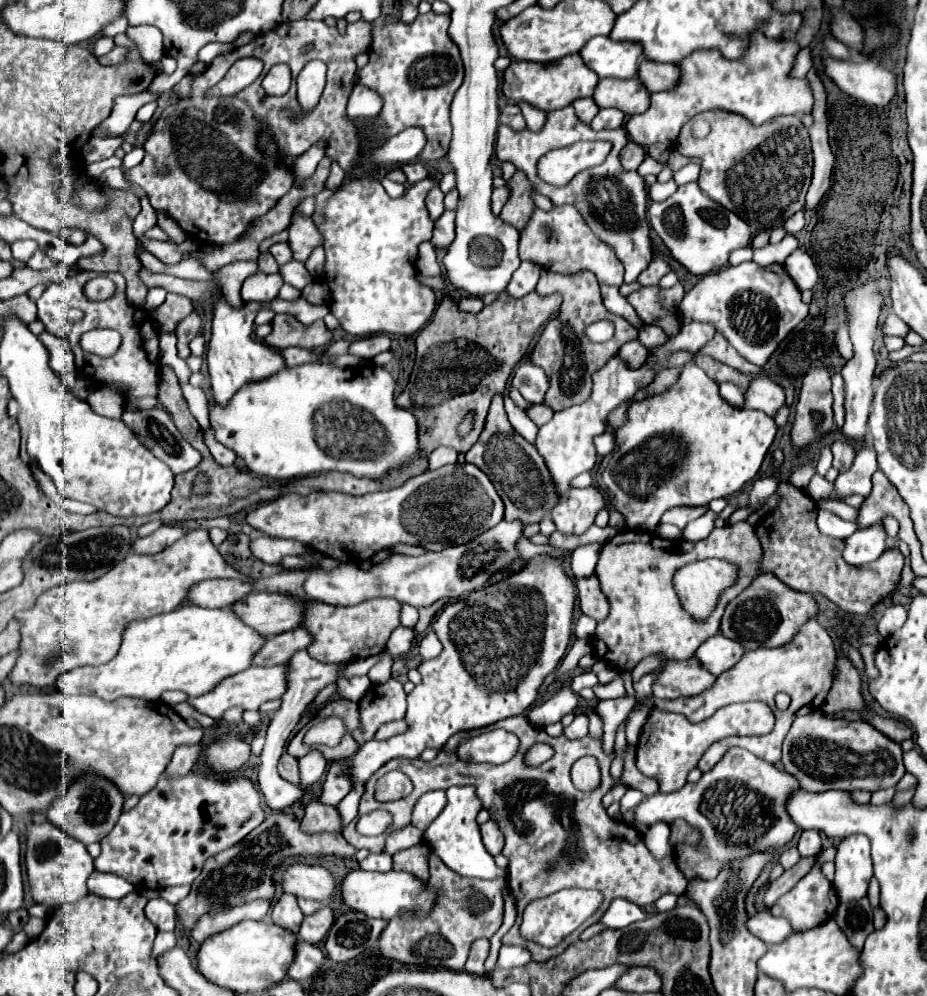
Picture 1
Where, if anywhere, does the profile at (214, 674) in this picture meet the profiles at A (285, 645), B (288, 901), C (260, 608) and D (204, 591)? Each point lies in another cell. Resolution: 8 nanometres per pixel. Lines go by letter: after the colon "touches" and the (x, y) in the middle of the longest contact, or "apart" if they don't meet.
A: touches (256, 650)
B: apart
C: touches (246, 624)
D: touches (207, 607)

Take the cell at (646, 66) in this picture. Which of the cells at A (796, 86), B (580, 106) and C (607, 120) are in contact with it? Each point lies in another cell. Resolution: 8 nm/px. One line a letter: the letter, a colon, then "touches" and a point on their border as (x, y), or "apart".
A: touches (672, 84)
B: apart
C: apart

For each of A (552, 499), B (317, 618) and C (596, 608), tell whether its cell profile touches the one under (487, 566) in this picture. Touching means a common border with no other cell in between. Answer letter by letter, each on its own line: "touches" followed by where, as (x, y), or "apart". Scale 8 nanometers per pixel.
A: touches (515, 520)
B: touches (355, 603)
C: apart

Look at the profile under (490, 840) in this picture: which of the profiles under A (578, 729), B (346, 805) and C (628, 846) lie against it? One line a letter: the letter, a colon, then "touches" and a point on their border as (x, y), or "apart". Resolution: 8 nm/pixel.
A: apart
B: apart
C: touches (501, 832)

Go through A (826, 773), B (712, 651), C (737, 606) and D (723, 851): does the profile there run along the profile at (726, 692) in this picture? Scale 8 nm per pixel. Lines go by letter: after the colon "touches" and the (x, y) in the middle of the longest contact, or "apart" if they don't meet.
A: touches (789, 729)
B: touches (733, 665)
C: touches (774, 646)
D: touches (765, 760)

